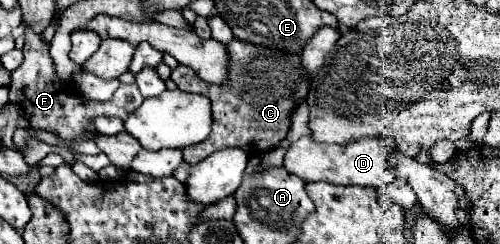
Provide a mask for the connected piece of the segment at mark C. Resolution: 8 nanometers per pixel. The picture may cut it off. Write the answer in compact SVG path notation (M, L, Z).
M237 38L225 44L225 50L229 66L227 78L221 84L201 80L197 72L183 64L179 64L171 74L171 80L181 90L203 94L213 106L213 130L205 142L183 150L183 162L187 164L197 164L221 148L243 148L247 154L265 154L265 150L271 150L285 140L291 128L293 110L307 98L311 78L303 68L299 54L257 46Z

